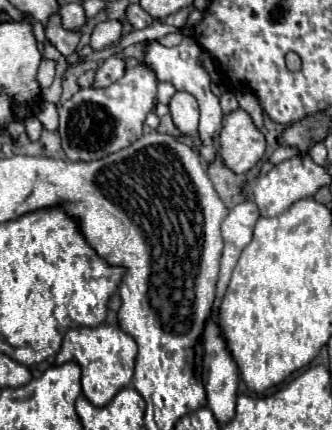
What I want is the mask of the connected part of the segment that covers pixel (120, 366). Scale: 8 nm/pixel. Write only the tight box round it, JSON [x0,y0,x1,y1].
[56,324,136,406]

